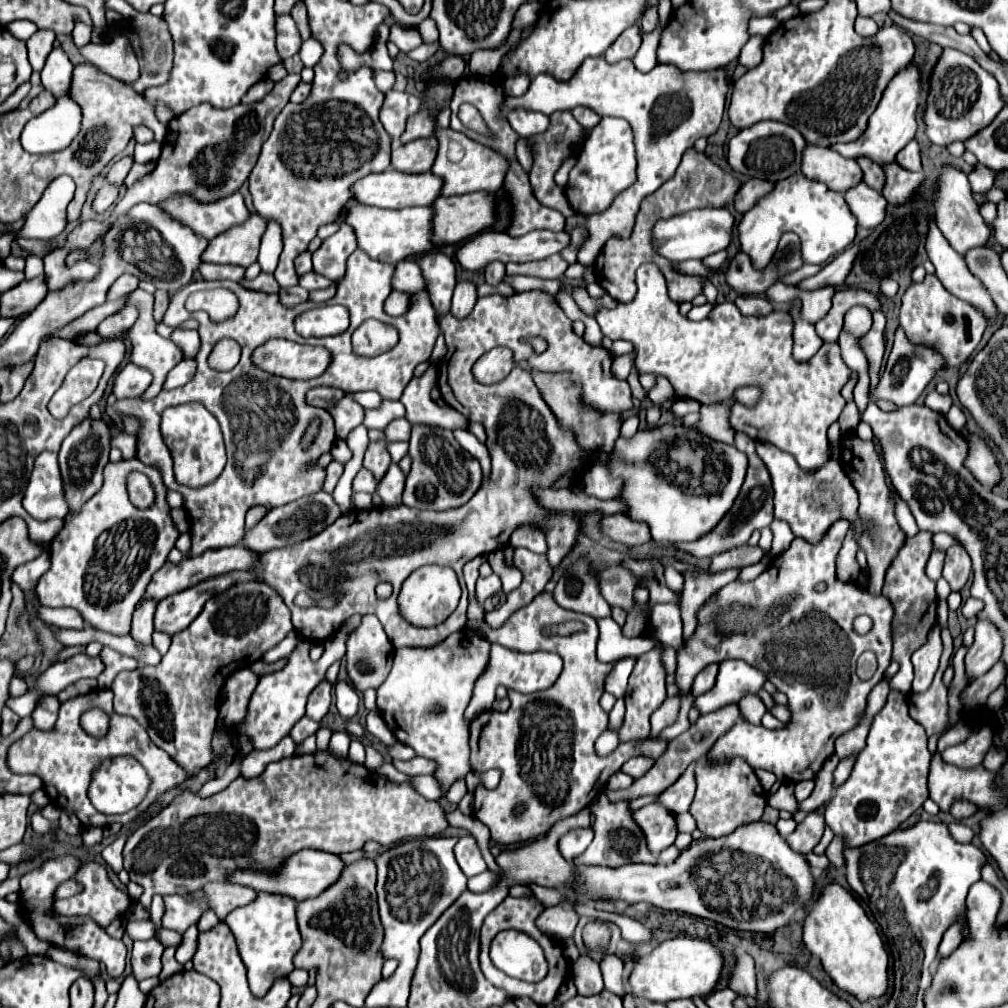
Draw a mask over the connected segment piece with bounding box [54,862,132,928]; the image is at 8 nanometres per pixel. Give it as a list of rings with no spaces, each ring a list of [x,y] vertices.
[[[86,862],[76,874],[74,874],[74,882],[78,882],[82,886],[82,892],[64,900],[56,900],[54,910],[60,916],[90,916],[92,920],[96,920],[100,926],[110,926],[116,918],[122,918],[130,906],[132,906],[132,898],[122,892],[120,888],[116,888],[108,876],[108,870],[98,864],[98,862]]]

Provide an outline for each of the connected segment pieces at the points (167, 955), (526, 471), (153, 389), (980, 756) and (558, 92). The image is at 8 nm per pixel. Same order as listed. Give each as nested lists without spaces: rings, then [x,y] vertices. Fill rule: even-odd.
[[[166,948],[166,950],[164,950],[164,954],[162,954],[160,980],[166,980],[166,978],[170,978],[170,976],[176,974],[176,972],[182,972],[183,965],[176,962],[174,952],[176,952],[176,948]]]
[[[516,292],[508,298],[490,294],[478,298],[474,310],[466,318],[454,318],[452,312],[446,312],[438,316],[438,324],[448,348],[446,358],[440,362],[442,398],[448,406],[466,416],[466,420],[476,420],[486,428],[486,448],[492,458],[490,476],[484,478],[478,492],[460,508],[428,512],[408,506],[380,506],[346,512],[324,532],[302,544],[264,552],[262,582],[270,584],[284,598],[286,606],[292,610],[294,630],[310,642],[328,640],[352,614],[376,614],[396,648],[434,646],[466,626],[468,590],[462,582],[462,568],[466,562],[482,554],[504,550],[510,544],[512,532],[524,524],[536,526],[544,532],[548,542],[546,554],[552,568],[556,568],[564,560],[564,554],[576,546],[576,536],[580,534],[578,512],[548,510],[538,502],[532,490],[552,488],[564,474],[570,474],[576,482],[592,460],[586,458],[586,450],[578,446],[576,432],[558,424],[558,418],[544,402],[540,388],[534,384],[532,372],[570,372],[572,376],[578,376],[576,384],[582,388],[582,404],[600,414],[632,410],[628,382],[616,380],[610,372],[612,354],[600,346],[590,346],[584,338],[574,334],[572,322],[554,302],[554,296],[546,292]],[[528,334],[544,336],[548,340],[548,350],[536,356],[528,344],[520,344],[520,338]],[[496,346],[510,348],[516,366],[500,384],[482,386],[472,376],[472,364]],[[520,362],[526,362],[528,368],[522,368]],[[426,564],[450,566],[456,570],[462,589],[460,603],[456,612],[452,612],[440,626],[410,628],[410,624],[398,616],[396,596],[410,572]],[[380,582],[392,584],[392,596],[386,600],[380,600],[374,594],[374,588]],[[298,592],[306,592],[316,606],[298,608],[294,604]],[[334,592],[340,594],[334,608],[318,604],[318,600],[330,598]]]
[[[134,290],[132,296],[130,296],[130,304],[136,304],[140,308],[140,318],[136,320],[136,324],[132,326],[132,330],[128,332],[128,338],[126,342],[132,344],[132,352],[130,352],[130,358],[134,364],[142,366],[142,368],[148,368],[152,374],[154,374],[154,380],[149,389],[147,389],[141,396],[144,400],[149,400],[158,395],[158,392],[162,390],[164,384],[164,378],[166,374],[182,360],[182,352],[178,350],[178,346],[174,346],[170,340],[166,338],[160,338],[156,334],[156,324],[152,320],[152,304],[154,304],[154,296],[144,292],[144,290]]]
[[[982,726],[976,734],[972,734],[964,744],[946,748],[942,752],[942,758],[948,764],[956,764],[960,768],[972,768],[982,764],[986,752],[992,746],[992,730],[988,726]]]
[[[586,58],[570,80],[556,80],[552,74],[538,74],[524,96],[506,98],[502,102],[502,116],[506,118],[512,110],[520,108],[550,116],[556,110],[586,106],[598,116],[624,118],[634,128],[638,180],[626,192],[622,192],[608,210],[590,216],[574,214],[566,220],[566,234],[580,226],[586,230],[586,240],[578,250],[578,262],[594,262],[602,246],[614,236],[630,238],[640,202],[674,176],[686,148],[690,148],[698,138],[712,136],[716,132],[722,120],[726,92],[728,76],[724,70],[682,72],[676,66],[658,64],[648,74],[642,74],[634,68],[632,60],[606,64],[602,58]]]

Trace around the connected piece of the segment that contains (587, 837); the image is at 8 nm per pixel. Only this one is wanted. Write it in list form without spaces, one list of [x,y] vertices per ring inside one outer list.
[[[582,828],[582,830],[572,830],[568,832],[566,836],[560,838],[558,846],[560,846],[560,852],[566,860],[574,860],[576,856],[580,856],[592,842],[594,838],[594,830],[592,828]]]

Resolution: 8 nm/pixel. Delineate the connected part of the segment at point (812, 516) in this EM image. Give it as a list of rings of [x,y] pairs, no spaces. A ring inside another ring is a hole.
[[[758,442],[756,452],[762,458],[762,462],[766,464],[770,478],[772,478],[774,518],[788,522],[788,526],[796,538],[806,538],[806,542],[818,544],[822,540],[822,536],[826,534],[826,530],[836,520],[854,522],[856,540],[870,530],[870,524],[858,516],[856,490],[852,488],[846,474],[842,474],[842,468],[836,460],[828,460],[826,464],[822,464],[822,468],[814,468],[814,472],[802,472],[802,468],[798,468],[796,460],[790,454],[778,450],[776,446]]]

